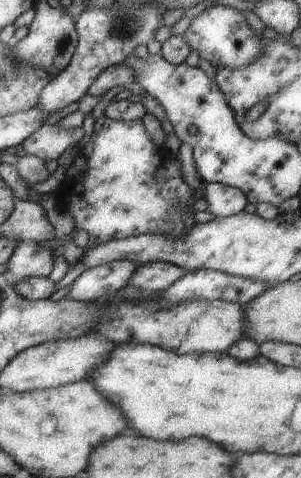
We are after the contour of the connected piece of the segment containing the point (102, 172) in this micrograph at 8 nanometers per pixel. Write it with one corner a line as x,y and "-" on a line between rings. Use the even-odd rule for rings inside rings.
106,118
100,131
93,132
90,140
94,150
86,157
85,173
80,178
64,178
55,190
58,201
72,216
76,229
88,233
94,243
108,243
140,234
184,235
190,226
196,225
191,219
194,211
194,189
186,185
180,175
180,160
166,148
156,147
145,130
143,119
116,120
-
186,211
192,212
186,218

